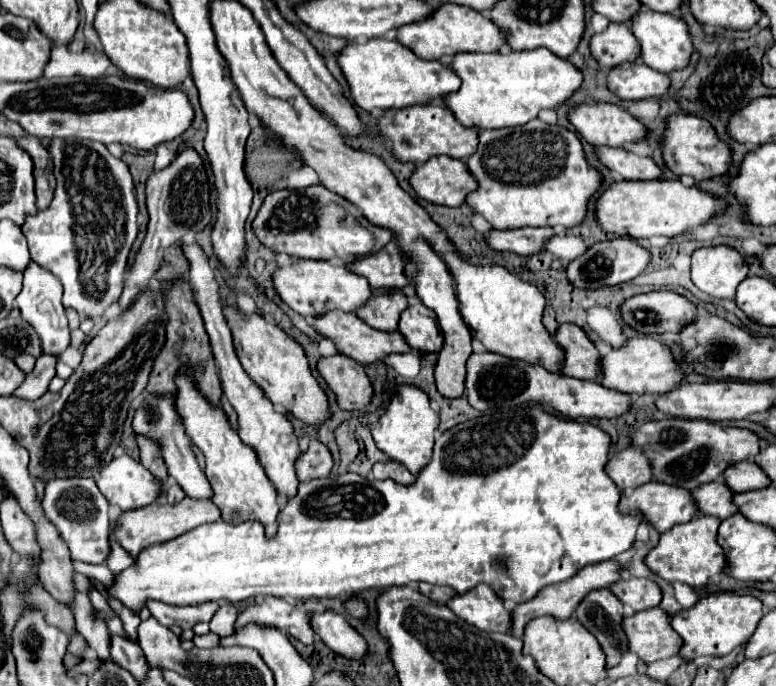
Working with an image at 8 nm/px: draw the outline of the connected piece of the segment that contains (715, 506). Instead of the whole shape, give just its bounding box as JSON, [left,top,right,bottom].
[691,480,737,520]

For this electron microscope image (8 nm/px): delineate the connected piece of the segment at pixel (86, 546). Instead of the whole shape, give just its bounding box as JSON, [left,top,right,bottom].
[43,478,109,564]

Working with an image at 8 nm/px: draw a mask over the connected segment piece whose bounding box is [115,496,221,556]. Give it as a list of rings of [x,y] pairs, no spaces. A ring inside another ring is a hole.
[[[185,496],[181,502],[175,504],[167,504],[167,502],[157,502],[157,504],[149,504],[145,508],[139,510],[131,510],[131,512],[123,512],[119,516],[119,526],[115,528],[117,540],[119,544],[133,556],[137,556],[143,548],[149,548],[149,544],[161,544],[167,540],[173,540],[177,536],[181,536],[183,532],[189,532],[193,528],[197,528],[199,524],[207,524],[207,522],[215,522],[221,518],[219,508],[211,502],[211,500],[195,500]]]

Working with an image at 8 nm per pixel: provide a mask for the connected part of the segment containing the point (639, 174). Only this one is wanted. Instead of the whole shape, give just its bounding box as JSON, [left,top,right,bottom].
[595,146,661,180]

